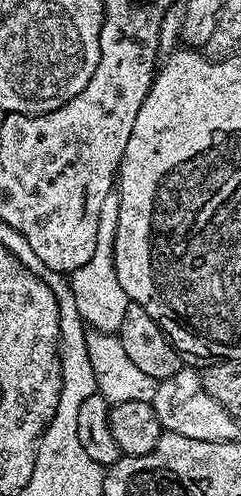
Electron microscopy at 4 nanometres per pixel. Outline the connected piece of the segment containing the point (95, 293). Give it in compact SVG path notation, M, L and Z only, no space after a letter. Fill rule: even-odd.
M112 189L101 203L100 218L97 221L97 247L94 248L93 256L88 263L79 267L69 277L71 294L74 295L84 324L101 333L118 332L121 321L125 317L125 311L131 304L116 273L115 243L119 219L120 195L118 190Z

